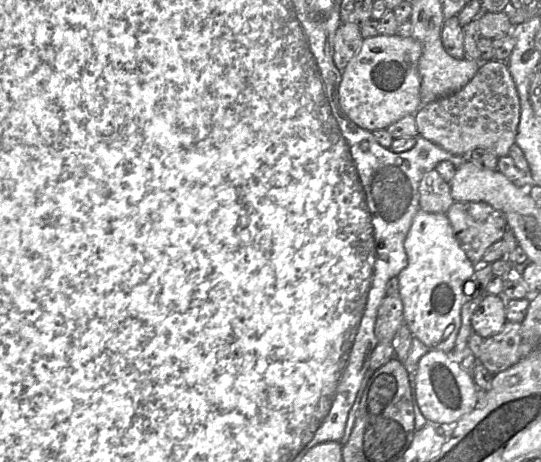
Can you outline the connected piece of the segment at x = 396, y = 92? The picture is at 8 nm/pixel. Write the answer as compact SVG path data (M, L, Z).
M376 35L364 38L357 54L341 72L339 106L352 122L370 132L386 129L421 108L418 62L422 45L413 37Z

